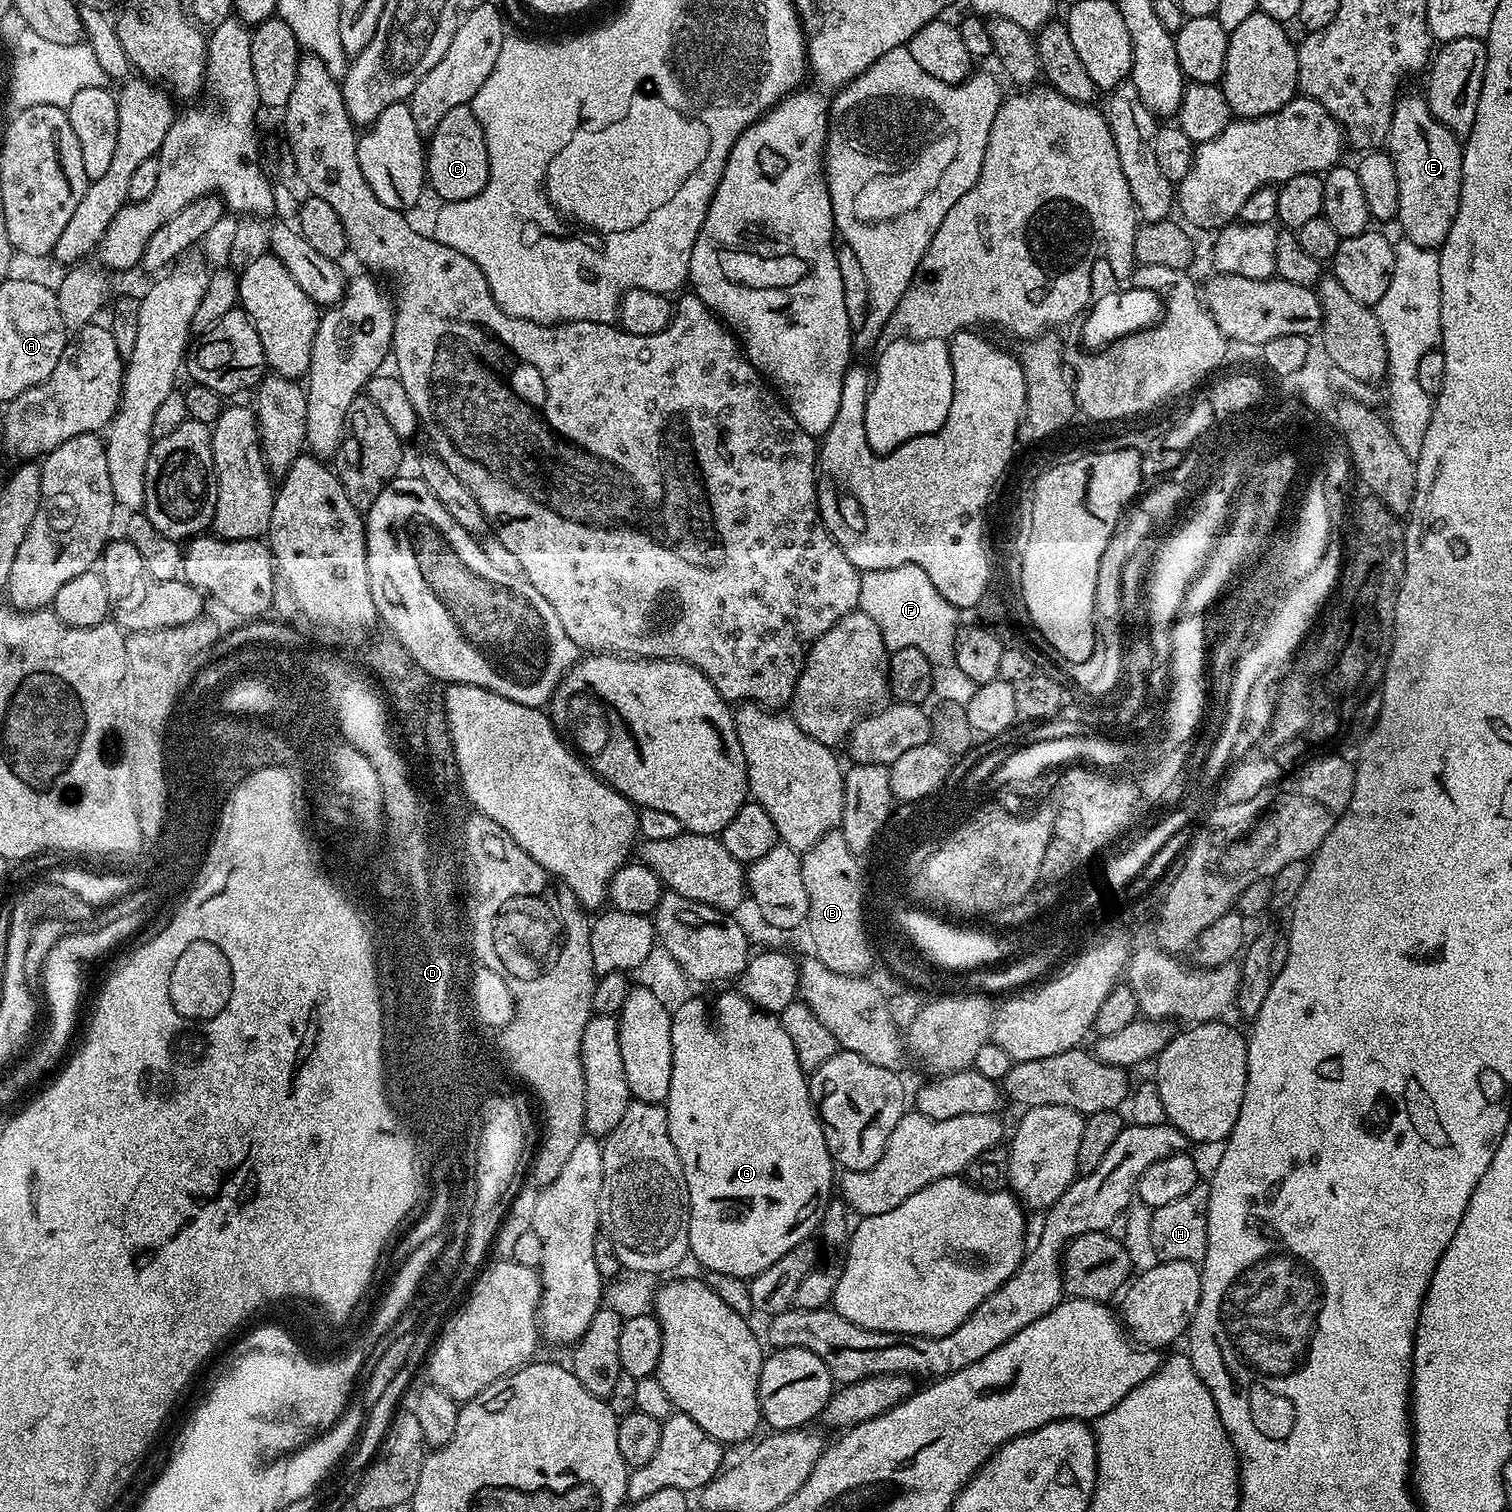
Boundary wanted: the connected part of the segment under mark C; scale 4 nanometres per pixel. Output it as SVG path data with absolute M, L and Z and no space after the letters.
M469 105L454 106L426 140L426 180L441 201L474 198L486 186L490 174L490 158L482 122Z

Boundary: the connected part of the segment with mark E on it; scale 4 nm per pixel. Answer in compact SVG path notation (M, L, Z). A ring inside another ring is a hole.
M1401 95L1394 106L1390 122L1390 134L1386 141L1388 157L1394 162L1394 174L1398 174L1398 214L1396 220L1404 233L1403 239L1414 242L1423 248L1439 249L1444 239L1450 234L1450 226L1456 217L1462 186L1462 158L1464 149L1461 141L1430 110L1423 95Z

